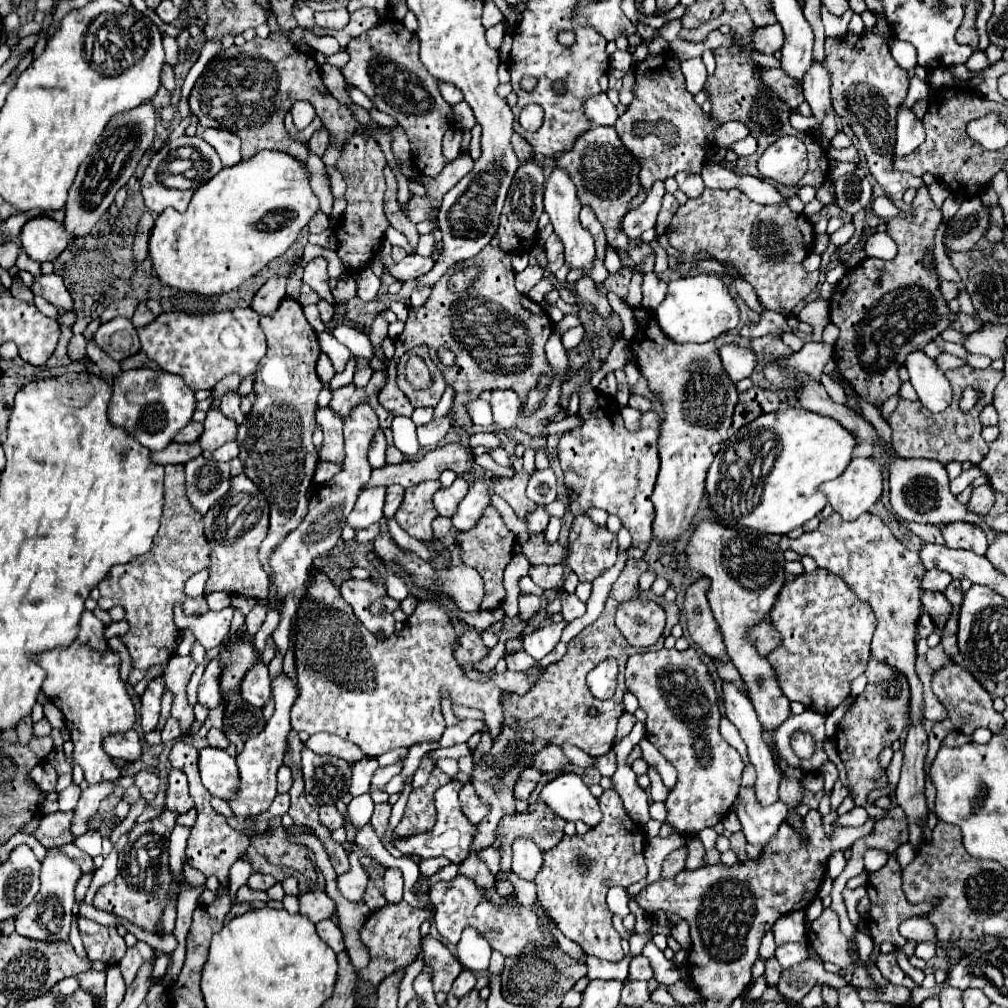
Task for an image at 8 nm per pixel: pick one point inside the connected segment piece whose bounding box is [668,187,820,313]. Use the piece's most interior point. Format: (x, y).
(767, 243)

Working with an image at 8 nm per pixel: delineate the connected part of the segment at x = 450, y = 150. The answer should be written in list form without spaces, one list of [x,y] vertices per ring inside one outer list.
[[[450,128],[445,133],[443,142],[443,154],[448,162],[458,157],[462,143],[462,132],[455,128]]]

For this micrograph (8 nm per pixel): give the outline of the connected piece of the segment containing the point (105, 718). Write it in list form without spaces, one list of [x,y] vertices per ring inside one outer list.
[[[84,611],[78,639],[74,639],[70,647],[44,651],[42,657],[34,657],[34,661],[46,671],[42,691],[64,713],[70,739],[74,743],[74,759],[84,769],[84,777],[90,785],[102,779],[120,777],[120,769],[104,751],[104,737],[126,733],[136,723],[134,703],[128,695],[126,683],[120,679],[120,655],[106,649],[104,627],[106,625],[96,619],[92,611]]]

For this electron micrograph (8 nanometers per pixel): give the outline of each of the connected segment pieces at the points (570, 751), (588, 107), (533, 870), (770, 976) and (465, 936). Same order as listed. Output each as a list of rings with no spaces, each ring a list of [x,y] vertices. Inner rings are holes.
[[[564,743],[564,745],[562,745],[562,751],[564,751],[564,755],[566,755],[574,765],[578,765],[578,767],[590,767],[590,765],[592,765],[590,757],[588,757],[582,749],[578,749],[578,747],[570,745],[570,743]]]
[[[604,91],[582,99],[582,105],[584,105],[586,119],[594,125],[614,125],[618,119],[616,107],[612,105],[612,101],[606,97]]]
[[[518,837],[512,845],[512,871],[520,879],[532,881],[538,873],[538,867],[542,863],[542,851],[526,837]]]
[[[770,957],[770,959],[764,959],[764,965],[766,965],[766,971],[764,971],[764,975],[766,975],[766,979],[768,979],[768,985],[776,985],[776,983],[778,983],[778,979],[780,979],[782,967],[778,965],[778,961],[776,961],[774,957]]]
[[[466,929],[462,933],[462,939],[458,943],[458,961],[462,961],[462,965],[466,969],[470,969],[474,973],[486,971],[490,953],[492,953],[490,945],[476,929]]]

